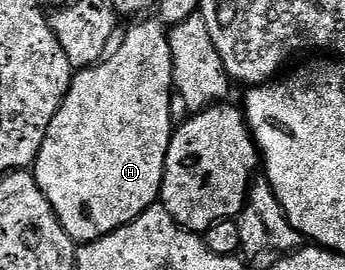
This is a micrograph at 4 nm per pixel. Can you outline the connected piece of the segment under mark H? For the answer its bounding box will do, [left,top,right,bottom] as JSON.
[31,22,175,244]

